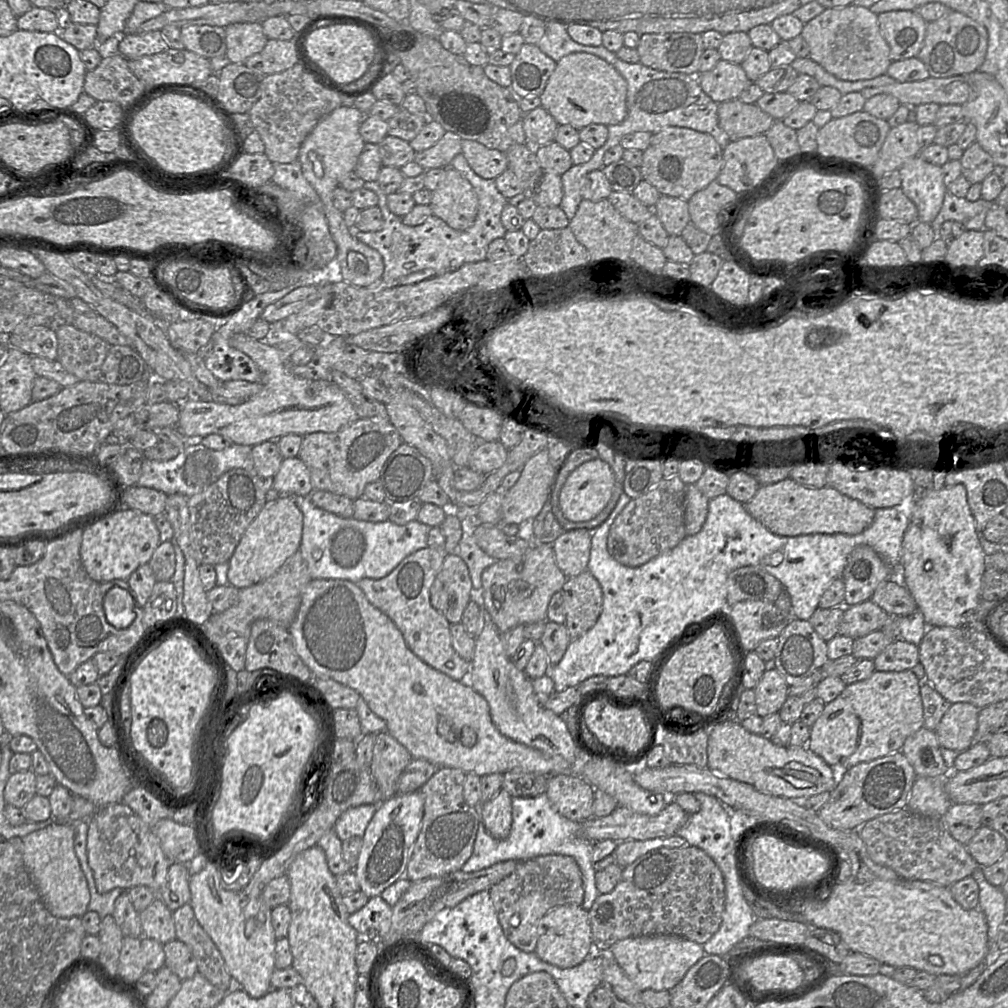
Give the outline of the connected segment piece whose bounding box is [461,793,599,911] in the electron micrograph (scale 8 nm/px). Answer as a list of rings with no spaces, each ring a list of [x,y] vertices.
[[[545,793],[536,797],[512,797],[512,824],[508,837],[492,837],[480,821],[472,854],[461,870],[471,873],[507,860],[519,862],[551,854],[570,856],[580,868],[584,887],[582,907],[589,911],[599,895],[595,881],[596,871],[592,866],[594,844],[581,836],[581,823],[559,814]]]

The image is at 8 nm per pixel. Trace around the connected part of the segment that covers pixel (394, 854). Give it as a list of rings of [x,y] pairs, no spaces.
[[[420,791],[396,794],[380,802],[362,837],[362,847],[353,872],[362,891],[369,898],[381,893],[405,876],[412,847],[420,831],[424,798]]]

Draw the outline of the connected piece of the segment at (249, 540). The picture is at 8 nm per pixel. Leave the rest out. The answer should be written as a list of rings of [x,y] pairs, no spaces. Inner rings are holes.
[[[289,495],[267,500],[242,535],[229,560],[228,583],[238,589],[250,587],[273,576],[284,562],[299,550],[303,514]]]

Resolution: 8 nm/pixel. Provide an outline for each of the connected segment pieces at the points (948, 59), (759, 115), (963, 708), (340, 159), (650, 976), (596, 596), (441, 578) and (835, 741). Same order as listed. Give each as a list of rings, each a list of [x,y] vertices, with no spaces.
[[[949,11],[939,19],[928,22],[922,48],[917,55],[930,77],[949,78],[977,71],[983,64],[988,47],[984,26],[957,11]]]
[[[732,99],[718,104],[718,124],[729,140],[764,135],[774,119],[757,104]]]
[[[966,702],[954,703],[940,720],[935,733],[943,748],[963,752],[973,745],[980,708]]]
[[[339,106],[318,122],[299,149],[298,160],[302,173],[322,202],[331,234],[334,234],[334,225],[343,218],[343,213],[334,205],[333,192],[340,186],[342,179],[354,170],[362,152],[365,142],[359,128],[365,115],[354,106]]]
[[[662,934],[625,938],[610,947],[609,955],[642,992],[647,989],[670,991],[706,953],[701,944],[680,936]]]
[[[588,570],[567,577],[562,595],[565,626],[571,638],[577,639],[596,623],[602,612],[603,592],[600,583]]]
[[[457,553],[448,554],[430,588],[430,602],[450,624],[460,623],[463,612],[475,597],[466,563]]]
[[[875,670],[869,678],[846,685],[836,699],[825,704],[821,715],[810,727],[810,737],[806,747],[821,757],[837,773],[842,773],[858,763],[901,751],[905,740],[924,727],[921,683],[923,681],[919,680],[912,670],[899,672]]]

